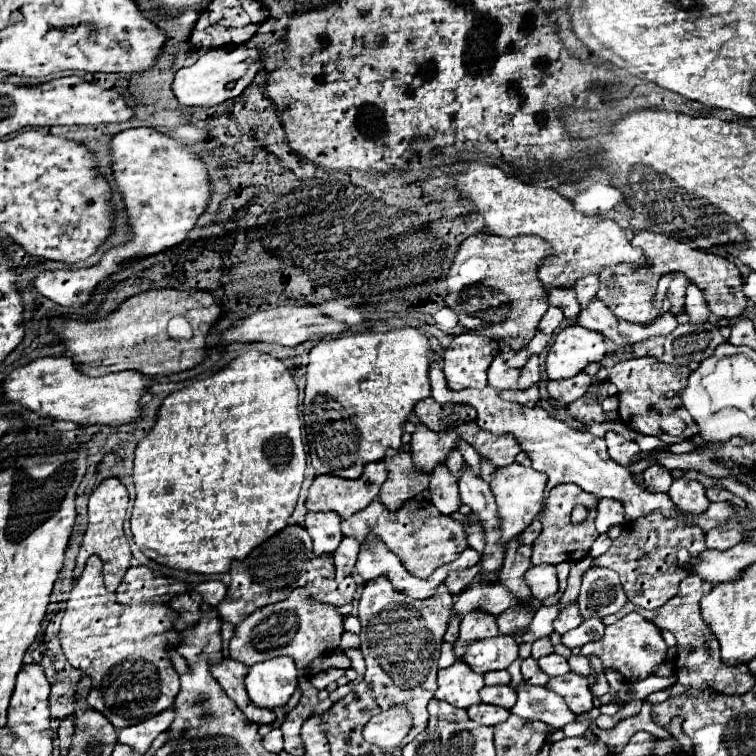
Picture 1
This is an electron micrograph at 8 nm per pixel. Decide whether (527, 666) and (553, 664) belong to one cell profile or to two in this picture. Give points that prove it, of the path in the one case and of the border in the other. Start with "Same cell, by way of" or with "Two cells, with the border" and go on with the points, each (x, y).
Two cells, with the border (537, 661), (538, 665), (540, 666), (540, 669), (544, 673), (546, 673), (546, 675), (549, 675), (551, 678)

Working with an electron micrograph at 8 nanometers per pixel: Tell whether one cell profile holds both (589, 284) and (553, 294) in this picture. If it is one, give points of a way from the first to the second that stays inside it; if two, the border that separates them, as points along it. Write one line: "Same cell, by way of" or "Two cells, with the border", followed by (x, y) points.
Two cells, with the border (573, 288), (573, 290), (576, 292), (581, 308)

